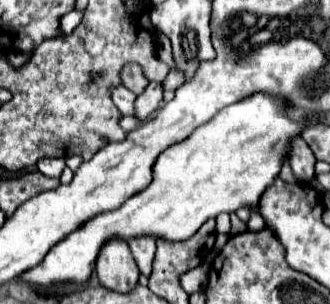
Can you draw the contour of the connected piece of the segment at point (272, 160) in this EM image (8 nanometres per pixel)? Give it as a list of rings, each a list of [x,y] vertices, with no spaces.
[[[253,94],[237,104],[223,108],[211,122],[199,126],[199,130],[195,130],[189,138],[185,138],[183,142],[177,142],[175,146],[169,146],[167,150],[163,150],[163,154],[159,154],[153,166],[153,180],[145,190],[141,190],[139,194],[133,194],[123,206],[119,206],[119,210],[97,214],[95,218],[91,218],[91,222],[83,222],[83,226],[75,230],[75,234],[67,234],[67,238],[63,238],[59,246],[53,246],[47,252],[47,256],[43,258],[43,262],[39,262],[39,266],[27,270],[27,274],[19,276],[19,280],[25,280],[35,286],[43,286],[43,288],[49,288],[53,284],[67,284],[67,282],[85,284],[95,270],[95,258],[99,256],[99,250],[103,248],[103,242],[107,242],[107,238],[123,238],[125,242],[129,238],[139,238],[139,236],[151,236],[155,240],[171,240],[171,242],[187,240],[209,218],[215,218],[221,212],[231,214],[237,208],[251,210],[253,232],[263,230],[265,222],[257,214],[255,208],[265,188],[271,186],[273,180],[277,178],[283,164],[283,156],[287,156],[287,150],[289,150],[289,140],[295,134],[299,134],[301,128],[303,128],[301,124],[285,116],[283,102],[267,94]]]

